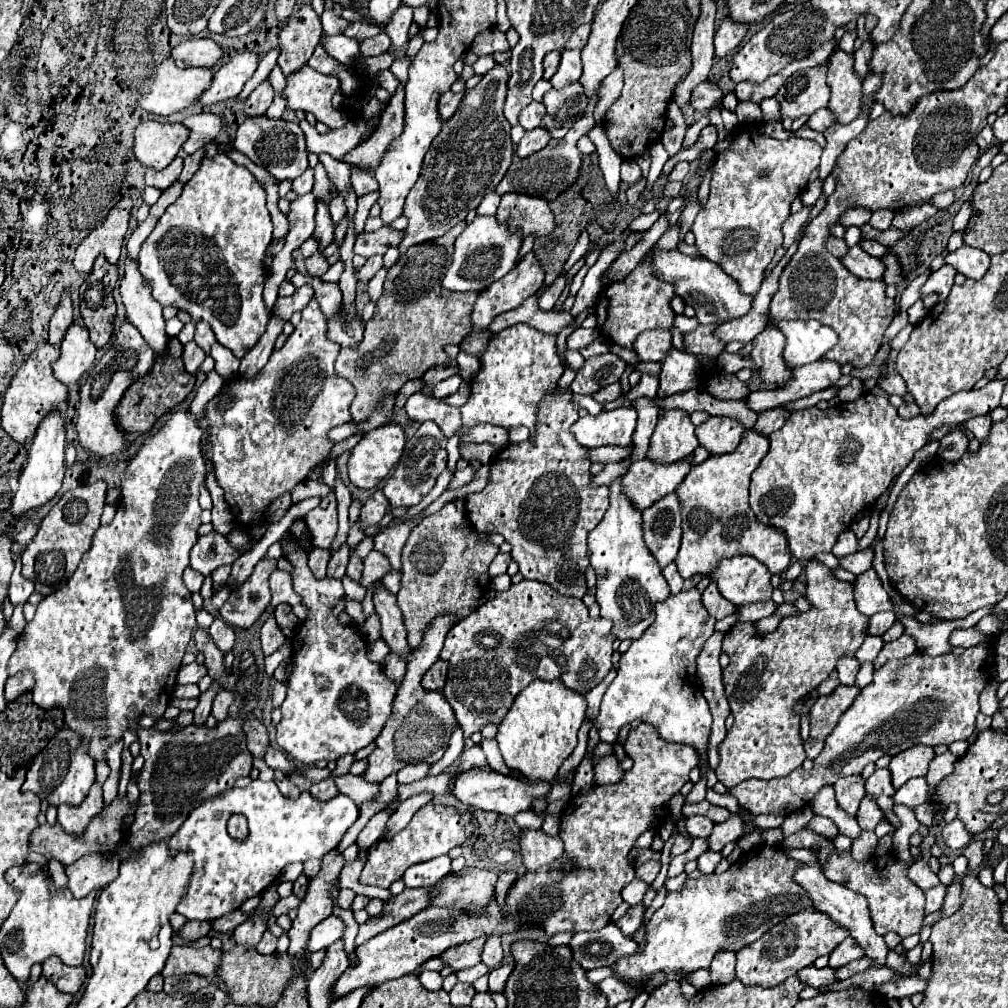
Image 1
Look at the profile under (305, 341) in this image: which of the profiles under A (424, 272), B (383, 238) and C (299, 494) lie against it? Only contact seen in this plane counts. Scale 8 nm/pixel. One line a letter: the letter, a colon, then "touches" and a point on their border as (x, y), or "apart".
A: touches (347, 380)
B: apart
C: touches (296, 484)

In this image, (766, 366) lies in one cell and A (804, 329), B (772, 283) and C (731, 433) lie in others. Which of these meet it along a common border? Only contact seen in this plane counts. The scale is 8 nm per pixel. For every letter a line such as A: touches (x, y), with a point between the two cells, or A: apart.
A: touches (784, 344)
B: touches (761, 331)
C: apart

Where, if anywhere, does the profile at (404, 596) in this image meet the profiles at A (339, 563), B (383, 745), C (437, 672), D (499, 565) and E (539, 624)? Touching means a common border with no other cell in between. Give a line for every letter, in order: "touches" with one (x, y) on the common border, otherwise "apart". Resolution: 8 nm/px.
A: apart
B: touches (431, 623)
C: apart
D: touches (490, 563)
E: touches (468, 614)

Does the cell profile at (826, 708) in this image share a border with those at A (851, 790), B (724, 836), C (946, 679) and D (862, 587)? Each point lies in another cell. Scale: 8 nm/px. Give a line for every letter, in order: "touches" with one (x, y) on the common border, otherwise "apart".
A: apart
B: apart
C: touches (841, 715)
D: apart

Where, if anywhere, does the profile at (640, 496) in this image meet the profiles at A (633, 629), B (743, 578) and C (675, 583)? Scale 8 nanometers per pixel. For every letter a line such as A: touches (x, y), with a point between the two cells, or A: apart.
A: touches (628, 498)
B: apart
C: apart

